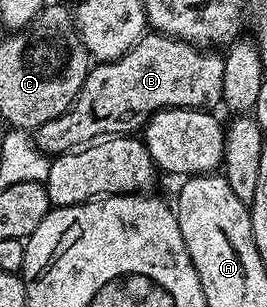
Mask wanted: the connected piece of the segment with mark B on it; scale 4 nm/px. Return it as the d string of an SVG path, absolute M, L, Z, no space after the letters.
M144 34L123 56L116 60L99 62L88 71L85 82L77 98L57 118L34 129L33 139L36 147L48 158L60 156L63 152L78 150L96 138L135 134L146 125L151 115L163 108L201 108L210 109L210 104L222 101L222 78L224 77L224 57L215 50L187 44L174 36Z

